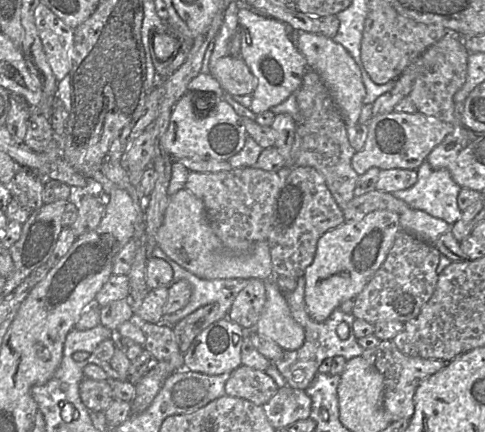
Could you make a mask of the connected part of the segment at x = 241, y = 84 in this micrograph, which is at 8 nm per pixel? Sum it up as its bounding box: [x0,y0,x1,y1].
[210,55,257,96]

